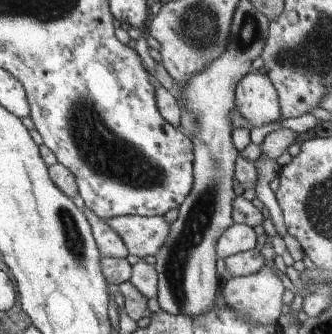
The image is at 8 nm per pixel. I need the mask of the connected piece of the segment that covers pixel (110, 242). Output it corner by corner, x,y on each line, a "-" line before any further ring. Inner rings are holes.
88,208
84,212
84,216
91,223
93,236
99,251
101,251
101,255
103,257
126,259
129,251
125,247
123,239
113,231
113,227
109,227
109,223
106,220
100,219

